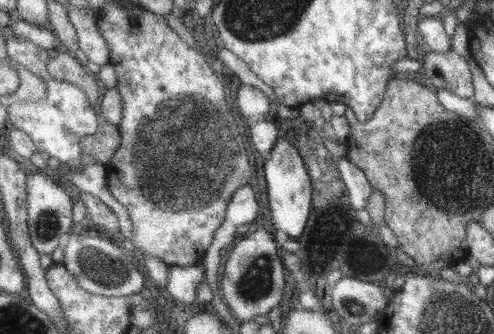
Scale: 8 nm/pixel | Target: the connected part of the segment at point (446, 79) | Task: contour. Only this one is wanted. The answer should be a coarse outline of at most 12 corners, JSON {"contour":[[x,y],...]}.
{"contour":[[452,50],[422,57],[420,78],[432,90],[471,99],[467,62]]}

